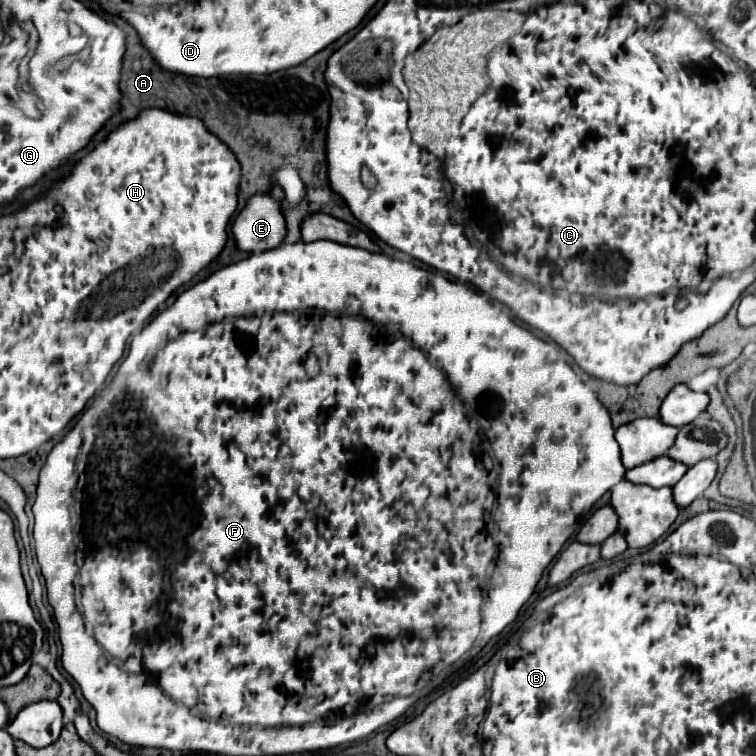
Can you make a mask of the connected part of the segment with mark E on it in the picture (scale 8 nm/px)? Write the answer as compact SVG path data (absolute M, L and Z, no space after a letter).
M273 187L267 195L257 195L249 199L245 209L231 225L231 233L239 251L261 253L283 243L287 231L285 219L279 209L281 199L283 191L279 187Z

